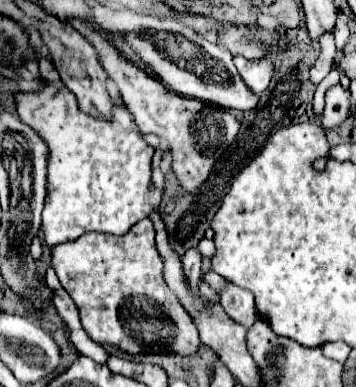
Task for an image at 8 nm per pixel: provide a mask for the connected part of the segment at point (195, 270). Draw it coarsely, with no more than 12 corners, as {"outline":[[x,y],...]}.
{"outline":[[191,247],[183,255],[189,285],[201,281],[201,253]]}

